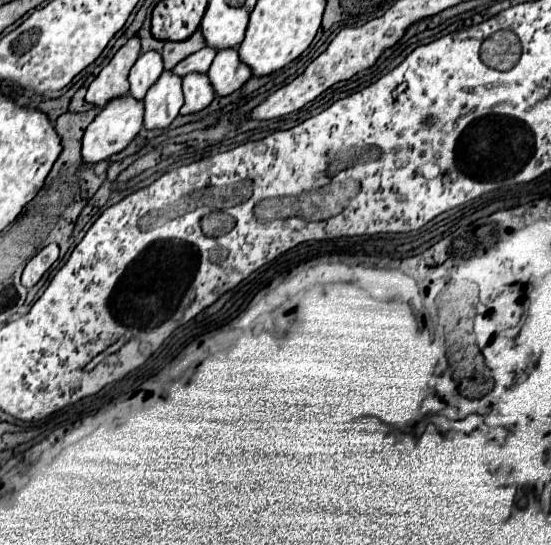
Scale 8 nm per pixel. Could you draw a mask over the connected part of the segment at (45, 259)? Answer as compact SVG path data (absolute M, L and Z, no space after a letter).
M47 245L45 249L41 249L23 269L23 275L21 275L21 285L31 289L43 275L45 271L57 261L59 257L59 247L55 245Z

